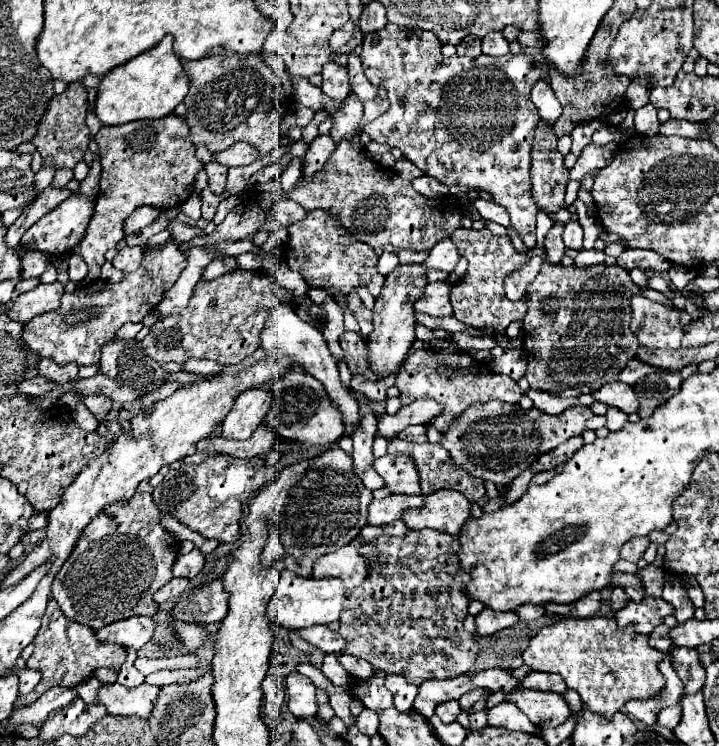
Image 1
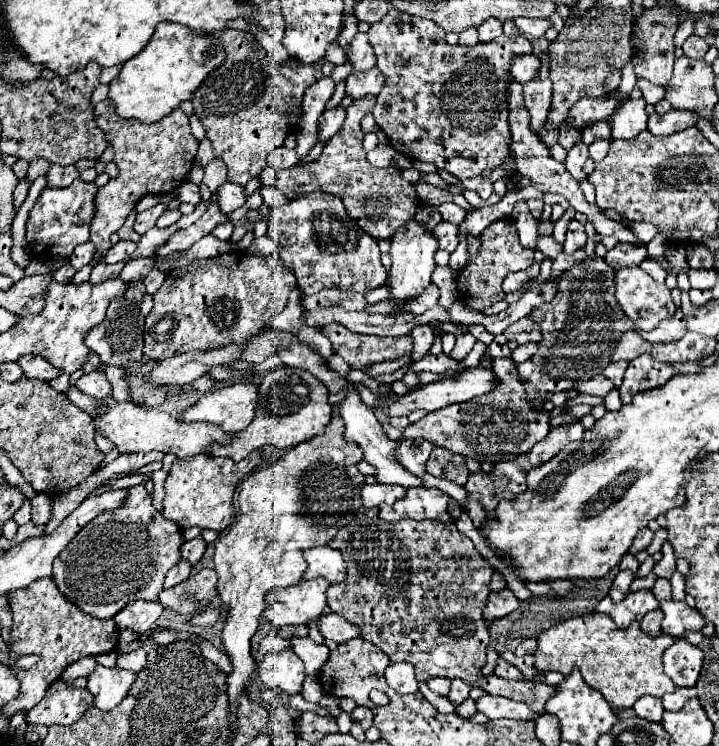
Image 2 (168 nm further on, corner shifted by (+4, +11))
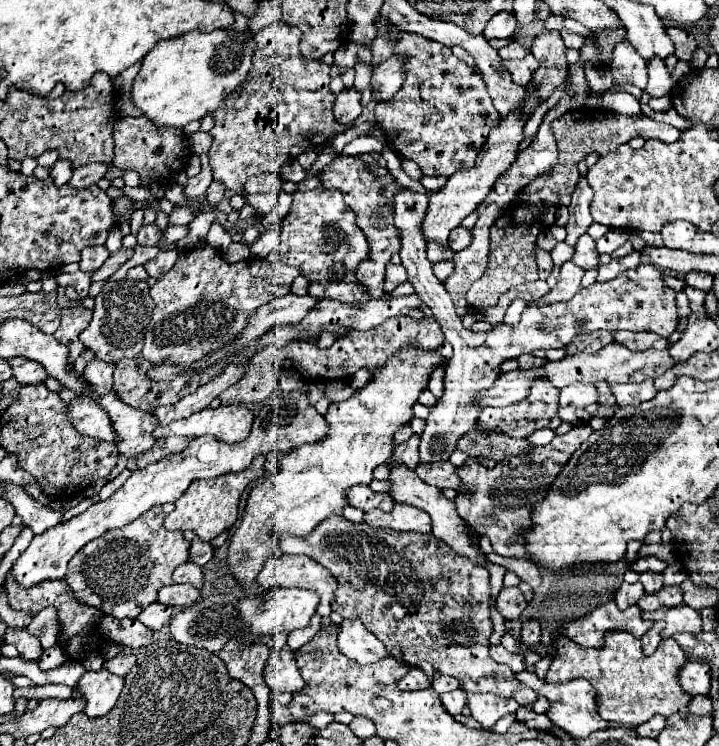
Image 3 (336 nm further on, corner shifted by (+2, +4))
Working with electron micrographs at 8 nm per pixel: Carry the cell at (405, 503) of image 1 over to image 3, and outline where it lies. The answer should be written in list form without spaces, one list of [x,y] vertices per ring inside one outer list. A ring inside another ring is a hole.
[[[353,486],[349,490],[349,504],[363,510],[363,512],[369,512],[373,508],[381,508],[385,512],[391,512],[395,506],[395,500],[389,494],[373,492],[369,486]]]

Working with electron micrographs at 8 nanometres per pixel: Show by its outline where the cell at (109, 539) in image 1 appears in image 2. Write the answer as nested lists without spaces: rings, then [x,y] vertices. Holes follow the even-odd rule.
[[[143,485],[131,487],[127,505],[123,509],[113,509],[111,513],[101,513],[91,521],[91,525],[85,525],[79,535],[71,539],[71,543],[63,549],[63,553],[55,559],[53,565],[53,579],[65,597],[79,605],[85,613],[91,613],[93,617],[115,617],[125,605],[129,605],[135,599],[147,599],[157,601],[159,591],[163,589],[163,579],[167,571],[181,559],[181,545],[185,543],[183,531],[173,521],[165,519],[161,511],[157,511],[151,505],[151,495]]]

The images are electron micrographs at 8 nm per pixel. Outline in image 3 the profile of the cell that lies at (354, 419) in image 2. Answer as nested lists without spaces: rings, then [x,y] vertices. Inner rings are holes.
[[[393,460],[387,462],[389,466],[389,494],[395,498],[395,502],[403,502],[403,504],[411,504],[411,506],[417,506],[421,510],[425,510],[429,516],[431,516],[431,522],[433,522],[433,536],[437,536],[439,540],[443,540],[445,544],[449,544],[457,554],[469,558],[471,562],[479,564],[479,566],[485,566],[485,556],[473,548],[471,544],[471,538],[469,538],[469,532],[467,532],[467,526],[465,522],[457,516],[457,510],[455,510],[455,504],[449,502],[439,488],[435,486],[429,486],[425,484],[421,478],[417,478],[417,472],[413,468],[405,468],[405,464],[397,464]]]

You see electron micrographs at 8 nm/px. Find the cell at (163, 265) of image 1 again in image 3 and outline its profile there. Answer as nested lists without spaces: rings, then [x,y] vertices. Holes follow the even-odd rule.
[[[77,306],[77,308],[61,308],[61,326],[53,336],[57,336],[57,342],[65,344],[69,348],[69,360],[67,368],[73,368],[73,362],[79,354],[83,354],[85,346],[79,342],[79,334],[89,326],[91,310]]]

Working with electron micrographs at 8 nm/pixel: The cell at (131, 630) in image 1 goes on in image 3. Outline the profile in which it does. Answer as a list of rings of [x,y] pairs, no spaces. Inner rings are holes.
[[[153,602],[153,604],[149,604],[147,608],[141,610],[141,614],[137,616],[137,620],[143,622],[149,630],[159,632],[159,630],[169,622],[171,612],[173,612],[171,606],[165,606],[165,604],[161,604],[161,602]]]

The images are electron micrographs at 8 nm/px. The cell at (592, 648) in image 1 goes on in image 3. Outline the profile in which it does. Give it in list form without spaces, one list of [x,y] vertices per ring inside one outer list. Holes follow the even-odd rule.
[[[605,632],[603,648],[583,648],[567,636],[555,638],[555,658],[547,670],[547,682],[567,682],[573,678],[585,678],[597,692],[599,716],[607,722],[639,726],[649,716],[661,714],[665,718],[673,714],[685,714],[685,706],[691,696],[681,690],[677,672],[685,664],[687,656],[673,638],[659,642],[653,656],[645,656],[637,638],[627,632]]]

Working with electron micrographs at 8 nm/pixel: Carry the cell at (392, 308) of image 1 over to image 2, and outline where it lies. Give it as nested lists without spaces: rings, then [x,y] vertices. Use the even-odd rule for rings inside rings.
[[[411,219],[407,225],[399,227],[395,235],[391,237],[391,271],[389,271],[389,291],[391,297],[403,299],[403,297],[415,297],[415,293],[421,293],[431,283],[431,273],[435,269],[433,255],[439,249],[439,243],[435,241],[433,231],[425,229],[421,223]]]

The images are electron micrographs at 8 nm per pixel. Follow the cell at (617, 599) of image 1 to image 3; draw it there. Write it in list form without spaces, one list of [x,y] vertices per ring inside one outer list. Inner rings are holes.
[[[623,582],[623,584],[617,588],[617,592],[615,592],[615,602],[617,602],[617,606],[619,606],[621,610],[625,610],[627,606],[637,604],[639,596],[643,596],[643,594],[645,594],[645,590],[643,590],[643,584],[641,584],[641,582],[635,582],[635,584]]]

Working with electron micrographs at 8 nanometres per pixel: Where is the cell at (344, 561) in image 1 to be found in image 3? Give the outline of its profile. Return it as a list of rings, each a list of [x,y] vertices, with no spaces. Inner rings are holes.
[[[273,556],[265,560],[263,570],[257,576],[263,588],[305,588],[319,594],[319,616],[327,618],[331,612],[331,600],[337,590],[333,574],[317,560],[309,556]]]

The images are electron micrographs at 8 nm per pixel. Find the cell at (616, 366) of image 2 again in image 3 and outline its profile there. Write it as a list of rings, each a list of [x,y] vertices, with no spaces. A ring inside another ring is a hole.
[[[601,380],[596,383],[595,386],[597,390],[599,390],[599,404],[603,404],[603,406],[611,406],[611,404],[616,403],[614,395],[611,393],[611,388],[607,381]]]

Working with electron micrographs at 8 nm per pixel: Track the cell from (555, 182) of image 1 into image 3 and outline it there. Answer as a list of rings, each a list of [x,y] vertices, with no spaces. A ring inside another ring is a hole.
[[[543,30],[535,36],[531,54],[537,58],[539,68],[533,74],[533,80],[525,86],[527,92],[533,92],[539,102],[547,102],[551,94],[565,82],[567,78],[567,60],[565,60],[565,44],[559,32]]]

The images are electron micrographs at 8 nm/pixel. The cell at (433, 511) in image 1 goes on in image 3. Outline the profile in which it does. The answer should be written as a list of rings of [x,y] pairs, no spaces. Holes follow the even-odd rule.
[[[395,504],[393,512],[369,510],[365,514],[365,522],[373,528],[393,528],[393,530],[409,530],[409,532],[431,532],[431,518],[421,508],[413,508],[409,504]]]

